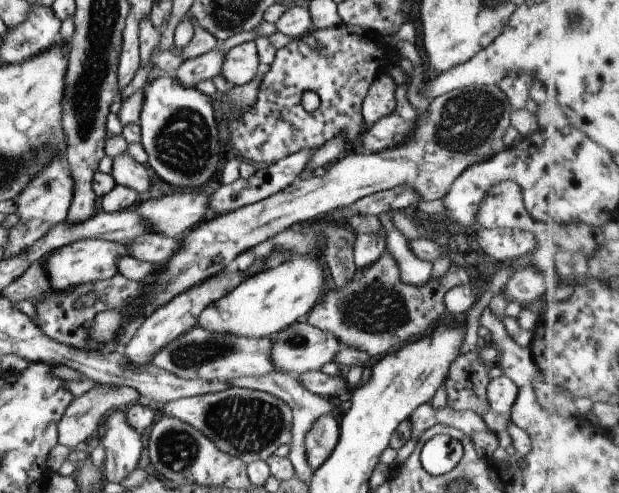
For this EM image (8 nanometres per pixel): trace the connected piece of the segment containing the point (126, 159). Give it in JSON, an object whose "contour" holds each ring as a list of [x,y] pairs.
{"contour":[[[128,151],[112,159],[113,166],[110,175],[116,184],[135,190],[142,198],[147,196],[152,185],[149,170],[137,160],[133,160]]]}

